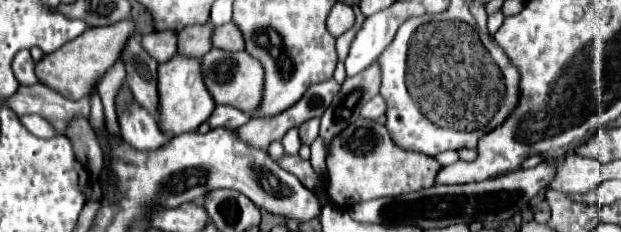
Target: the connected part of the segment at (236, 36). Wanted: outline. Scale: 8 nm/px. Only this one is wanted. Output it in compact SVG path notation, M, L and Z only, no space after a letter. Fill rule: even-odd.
M227 23L217 27L217 33L213 33L213 45L219 49L229 49L229 51L243 51L245 49L245 39L241 29L237 25Z

